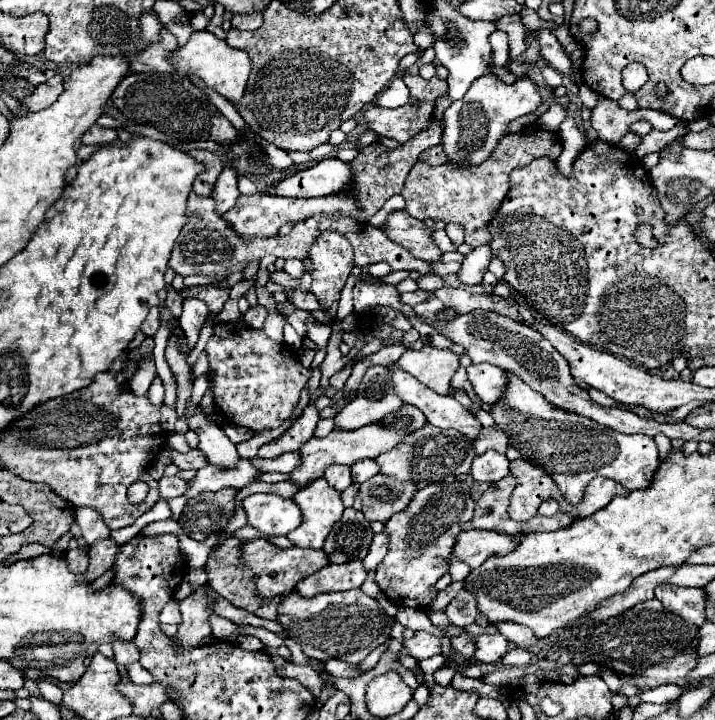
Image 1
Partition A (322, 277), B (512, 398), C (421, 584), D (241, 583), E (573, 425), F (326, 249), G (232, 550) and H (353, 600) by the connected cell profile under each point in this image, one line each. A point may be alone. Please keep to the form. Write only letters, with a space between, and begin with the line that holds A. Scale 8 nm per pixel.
A F
B E
C
D G
H

